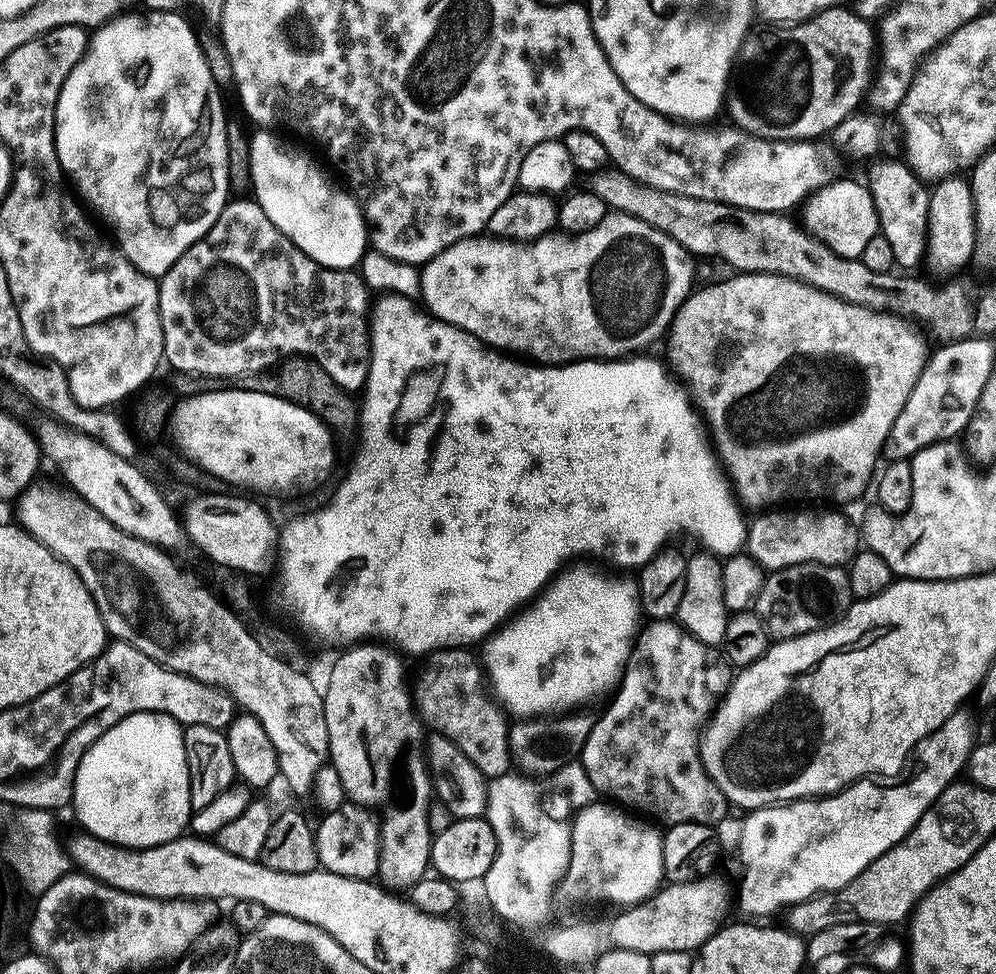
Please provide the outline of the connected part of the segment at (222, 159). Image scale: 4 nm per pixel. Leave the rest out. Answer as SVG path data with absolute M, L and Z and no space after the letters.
M148 12L145 16L121 14L114 20L101 24L91 33L88 49L84 57L77 62L74 70L66 78L56 103L56 152L58 162L63 168L63 175L76 183L75 191L88 200L109 220L116 224L120 236L124 239L123 251L136 268L148 276L162 278L172 268L174 262L190 246L203 240L212 229L222 210L230 202L228 196L228 116L224 113L224 100L220 97L221 89L211 76L210 66L204 56L201 41L196 41L192 28L176 12Z

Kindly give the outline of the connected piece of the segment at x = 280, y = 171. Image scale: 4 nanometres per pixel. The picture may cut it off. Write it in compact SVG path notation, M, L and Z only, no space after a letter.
M272 146L261 147L260 157L255 161L256 186L255 201L260 209L278 226L278 230L284 236L289 236L300 249L314 262L318 262L324 268L342 268L352 270L359 265L370 244L370 233L364 222L364 214L356 203L355 196L349 194L343 187L331 188L324 172L316 164L308 160L291 160L288 156L280 156L276 160L276 148Z

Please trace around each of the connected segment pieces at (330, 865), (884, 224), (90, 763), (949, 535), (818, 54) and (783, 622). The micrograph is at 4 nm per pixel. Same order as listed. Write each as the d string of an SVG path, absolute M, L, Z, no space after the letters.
M351 802L327 813L324 821L315 825L318 865L323 871L342 878L371 881L380 870L380 827L366 808Z
M873 159L867 165L869 168L866 187L872 196L880 219L879 235L884 236L890 242L894 250L897 269L916 270L912 268L918 267L919 264L921 267L928 242L929 189L925 181L921 180L903 159L875 160Z
M139 712L133 716L127 716L122 722L118 722L82 758L82 762L76 771L74 786L72 787L72 798L70 808L76 811L76 820L83 831L89 832L92 836L102 838L111 844L121 844L127 848L153 848L159 844L165 844L178 836L185 835L192 819L193 807L190 798L190 774L188 773L188 759L186 758L186 746L184 745L184 728L174 718L170 718L164 712Z
M941 442L939 444L931 444L922 450L918 450L911 456L910 461L913 466L913 496L909 504L909 508L904 513L896 515L888 512L881 506L874 506L864 516L864 528L862 524L862 540L866 545L867 551L878 554L886 562L886 566L890 566L890 570L900 578L910 580L958 580L964 576L964 532L968 532L968 528L972 528L972 508L976 508L976 491L974 490L978 483L978 476L968 469L970 460L965 453L965 449L956 442Z
M851 7L843 8L825 8L823 12L816 13L808 20L801 20L798 24L789 24L787 26L772 26L767 29L769 32L756 32L744 37L740 44L740 51L737 52L734 61L734 71L730 76L730 83L726 89L726 112L733 125L739 128L741 132L757 136L763 140L790 140L793 142L812 142L817 138L815 136L827 137L832 129L840 125L847 116L853 115L854 110L865 99L870 85L870 74L868 71L874 64L874 28L869 21L864 20Z
M792 564L789 568L775 569L765 579L754 601L754 611L768 627L769 637L777 641L827 628L839 620L853 603L848 574L843 567L834 564Z

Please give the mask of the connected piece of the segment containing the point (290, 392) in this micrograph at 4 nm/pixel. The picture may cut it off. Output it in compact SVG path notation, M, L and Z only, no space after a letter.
M288 358L283 361L275 370L263 372L248 372L245 376L229 376L226 380L227 387L246 390L247 392L265 392L271 396L281 396L284 400L291 400L293 404L310 410L326 425L337 437L344 440L353 439L358 428L358 404L353 393L346 392L339 388L318 366L316 360L307 358Z

